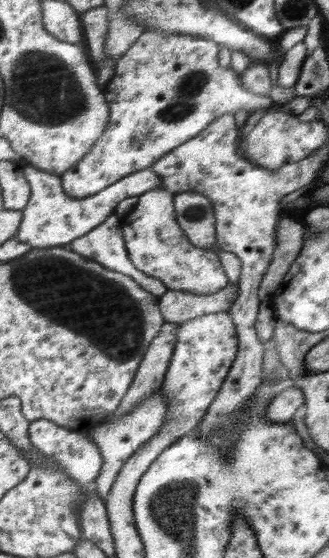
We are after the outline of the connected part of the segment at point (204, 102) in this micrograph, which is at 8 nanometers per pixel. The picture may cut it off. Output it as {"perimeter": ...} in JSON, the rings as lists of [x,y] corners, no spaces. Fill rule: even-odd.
{"perimeter":[[[145,31],[141,37],[126,51],[126,54],[116,63],[114,76],[107,82],[104,87],[106,89],[107,101],[110,106],[110,119],[107,124],[107,133],[95,142],[93,148],[83,156],[83,159],[75,164],[73,167],[67,169],[65,173],[60,175],[62,179],[62,186],[64,187],[67,195],[71,198],[85,198],[94,196],[95,193],[102,192],[103,189],[109,188],[112,184],[117,184],[123,177],[131,175],[133,172],[149,168],[153,165],[162,155],[175,149],[178,145],[189,141],[198,133],[201,133],[214,119],[221,117],[226,113],[236,113],[240,109],[248,110],[250,113],[258,109],[269,108],[274,101],[270,97],[263,97],[256,93],[247,91],[240,82],[239,74],[230,67],[221,67],[218,62],[218,53],[220,46],[215,41],[199,35],[191,35],[187,33],[179,34],[178,31]]]}

